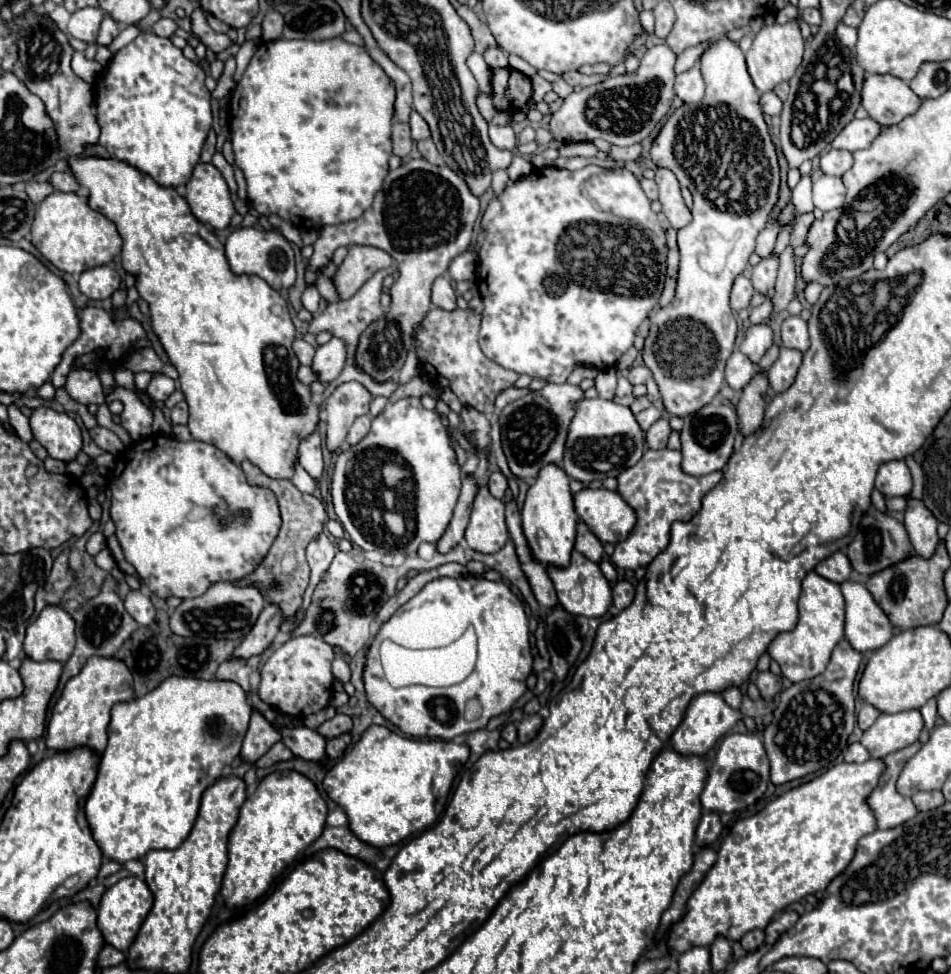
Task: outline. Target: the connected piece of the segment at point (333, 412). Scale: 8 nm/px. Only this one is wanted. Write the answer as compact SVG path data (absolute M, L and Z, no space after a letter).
M344 382L330 394L326 402L326 414L328 414L326 444L332 452L344 444L352 422L358 416L368 414L370 402L372 394L360 382Z

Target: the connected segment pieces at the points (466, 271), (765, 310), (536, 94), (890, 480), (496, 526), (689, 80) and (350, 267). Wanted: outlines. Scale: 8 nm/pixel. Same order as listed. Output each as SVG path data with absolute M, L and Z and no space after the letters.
M468 250L468 252L464 252L452 260L448 274L456 282L474 280L476 278L476 264L478 264L478 256L472 250Z
M766 300L762 306L750 310L750 322L760 324L762 320L766 320L770 316L770 312L772 312L772 300Z
M538 74L533 75L532 77L530 77L530 79L532 82L533 90L532 99L535 102L541 102L544 95L552 90L552 83L545 80Z
M890 460L880 464L876 474L876 488L884 496L908 496L912 490L912 476L904 460Z
M480 486L474 500L470 524L466 528L468 546L482 554L494 554L504 548L508 538L504 504L498 498L490 496L490 490L486 486Z
M694 66L682 74L676 76L676 96L682 98L686 104L696 104L704 96L704 80L700 74L700 68Z
M350 246L348 256L342 266L336 270L334 284L340 292L340 298L352 298L362 284L374 276L374 272L388 268L392 264L390 254L374 246Z

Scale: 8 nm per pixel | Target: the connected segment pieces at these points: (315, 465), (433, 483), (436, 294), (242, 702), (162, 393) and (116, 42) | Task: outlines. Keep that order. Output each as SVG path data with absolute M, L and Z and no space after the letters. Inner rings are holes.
M314 432L314 436L308 436L302 444L300 444L300 466L314 478L318 480L324 472L324 462L322 462L322 448L320 448L320 436L318 432Z
M402 398L396 404L388 404L374 418L370 432L356 446L348 446L338 456L332 476L332 502L350 540L362 550L378 550L380 554L414 554L420 542L438 542L444 534L460 494L460 484L462 472L456 462L456 452L438 414L426 410L420 404L420 398ZM388 496L394 498L394 512L404 518L404 534L400 536L392 534L384 524L384 504Z
M438 276L432 284L432 304L444 310L454 310L456 308L456 292L450 286L448 278Z
M180 676L166 678L154 692L142 698L116 704L110 712L108 746L102 752L96 782L84 804L92 838L102 854L124 864L128 860L140 860L150 850L178 848L190 834L194 816L198 816L202 788L210 780L218 780L224 766L232 764L238 756L250 714L252 706L238 684Z
M158 374L152 378L150 386L146 388L146 392L154 398L154 400L166 400L172 392L176 390L176 382L164 374Z
M126 26L126 28L124 28L124 30L110 42L108 50L110 50L110 52L118 52L118 50L124 48L130 40L134 40L134 36L138 36L138 32L140 32L140 30L134 28L134 26Z

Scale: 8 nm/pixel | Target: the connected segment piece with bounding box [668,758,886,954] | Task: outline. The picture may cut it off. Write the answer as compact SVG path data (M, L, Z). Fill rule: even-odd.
M870 758L862 764L836 764L822 776L788 790L770 802L762 812L738 820L724 838L718 860L688 900L688 914L670 928L668 944L682 954L694 946L710 946L716 936L728 936L730 942L740 940L746 932L766 928L770 918L800 898L824 890L834 876L838 876L854 858L856 842L876 830L876 816L868 806L868 796L876 788L880 774L886 770L884 760Z

